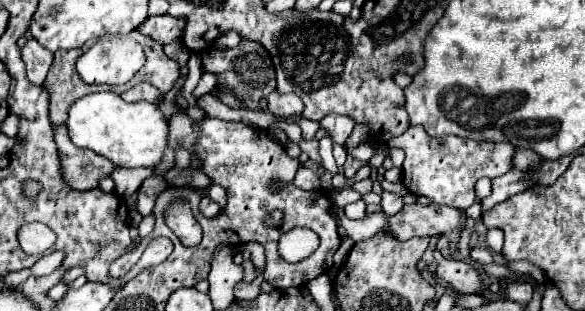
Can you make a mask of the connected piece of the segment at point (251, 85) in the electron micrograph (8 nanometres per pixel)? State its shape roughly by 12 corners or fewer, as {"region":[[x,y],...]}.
{"region":[[263,44],[203,52],[203,70],[249,110],[275,90]]}

